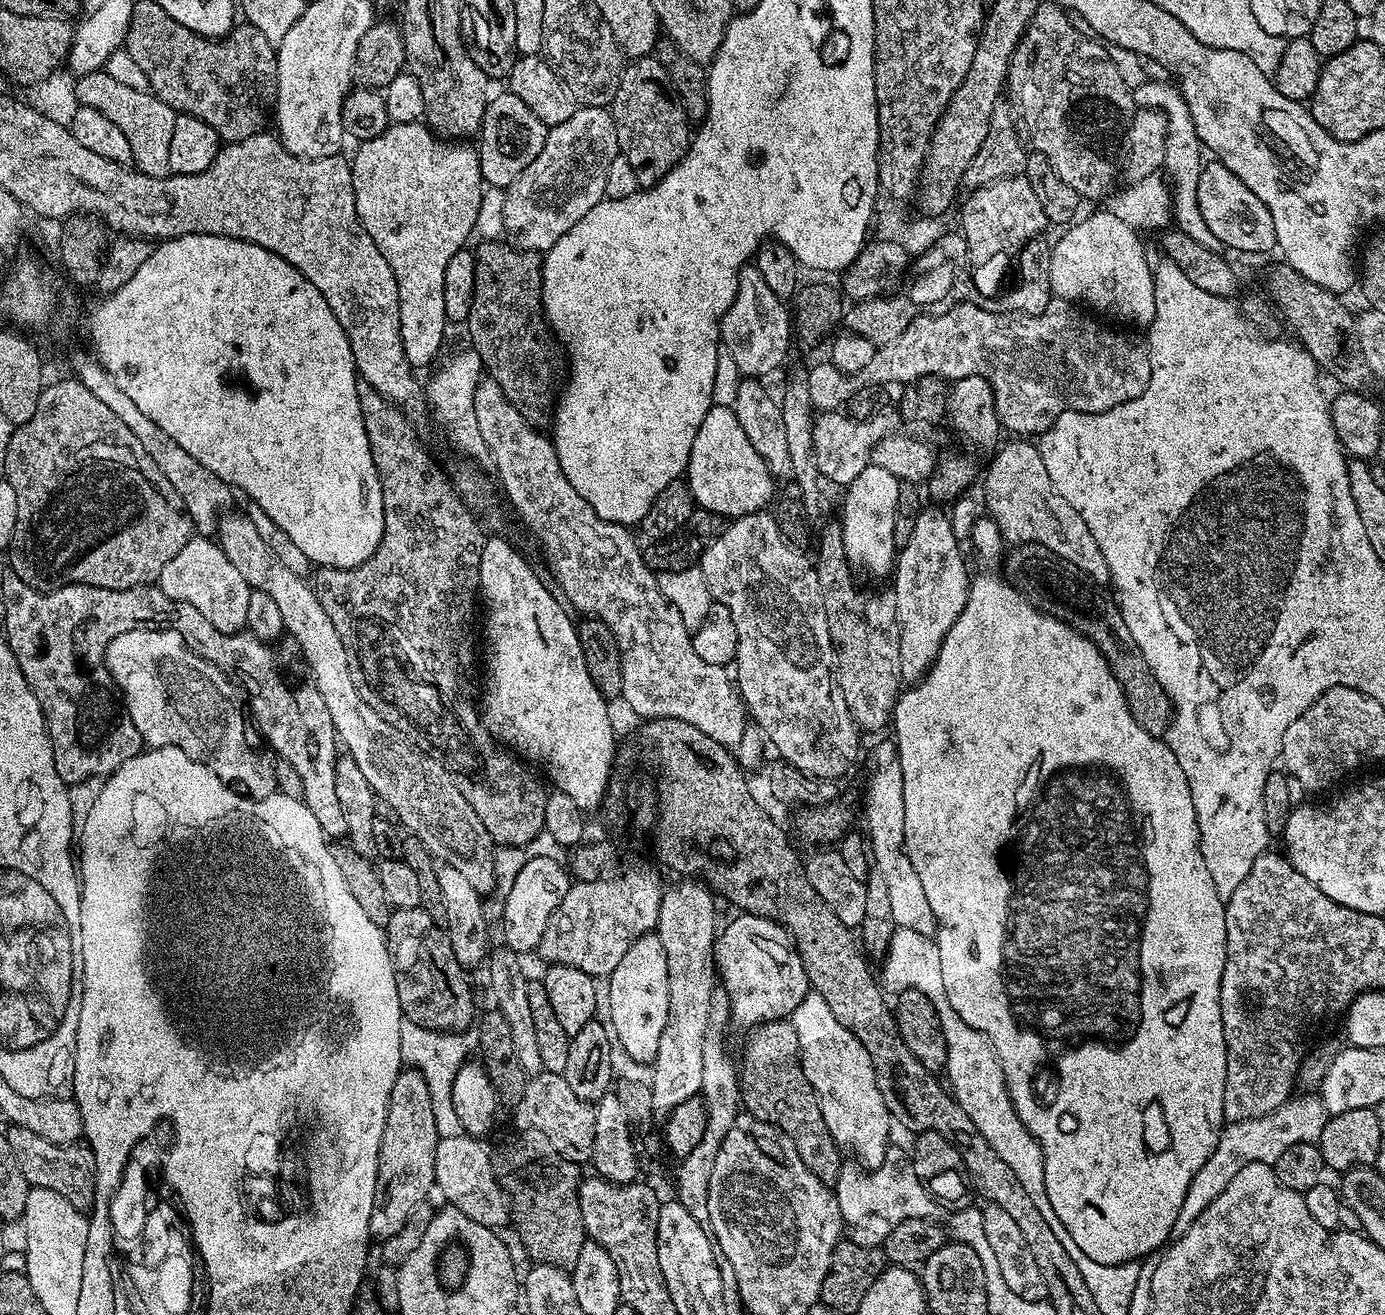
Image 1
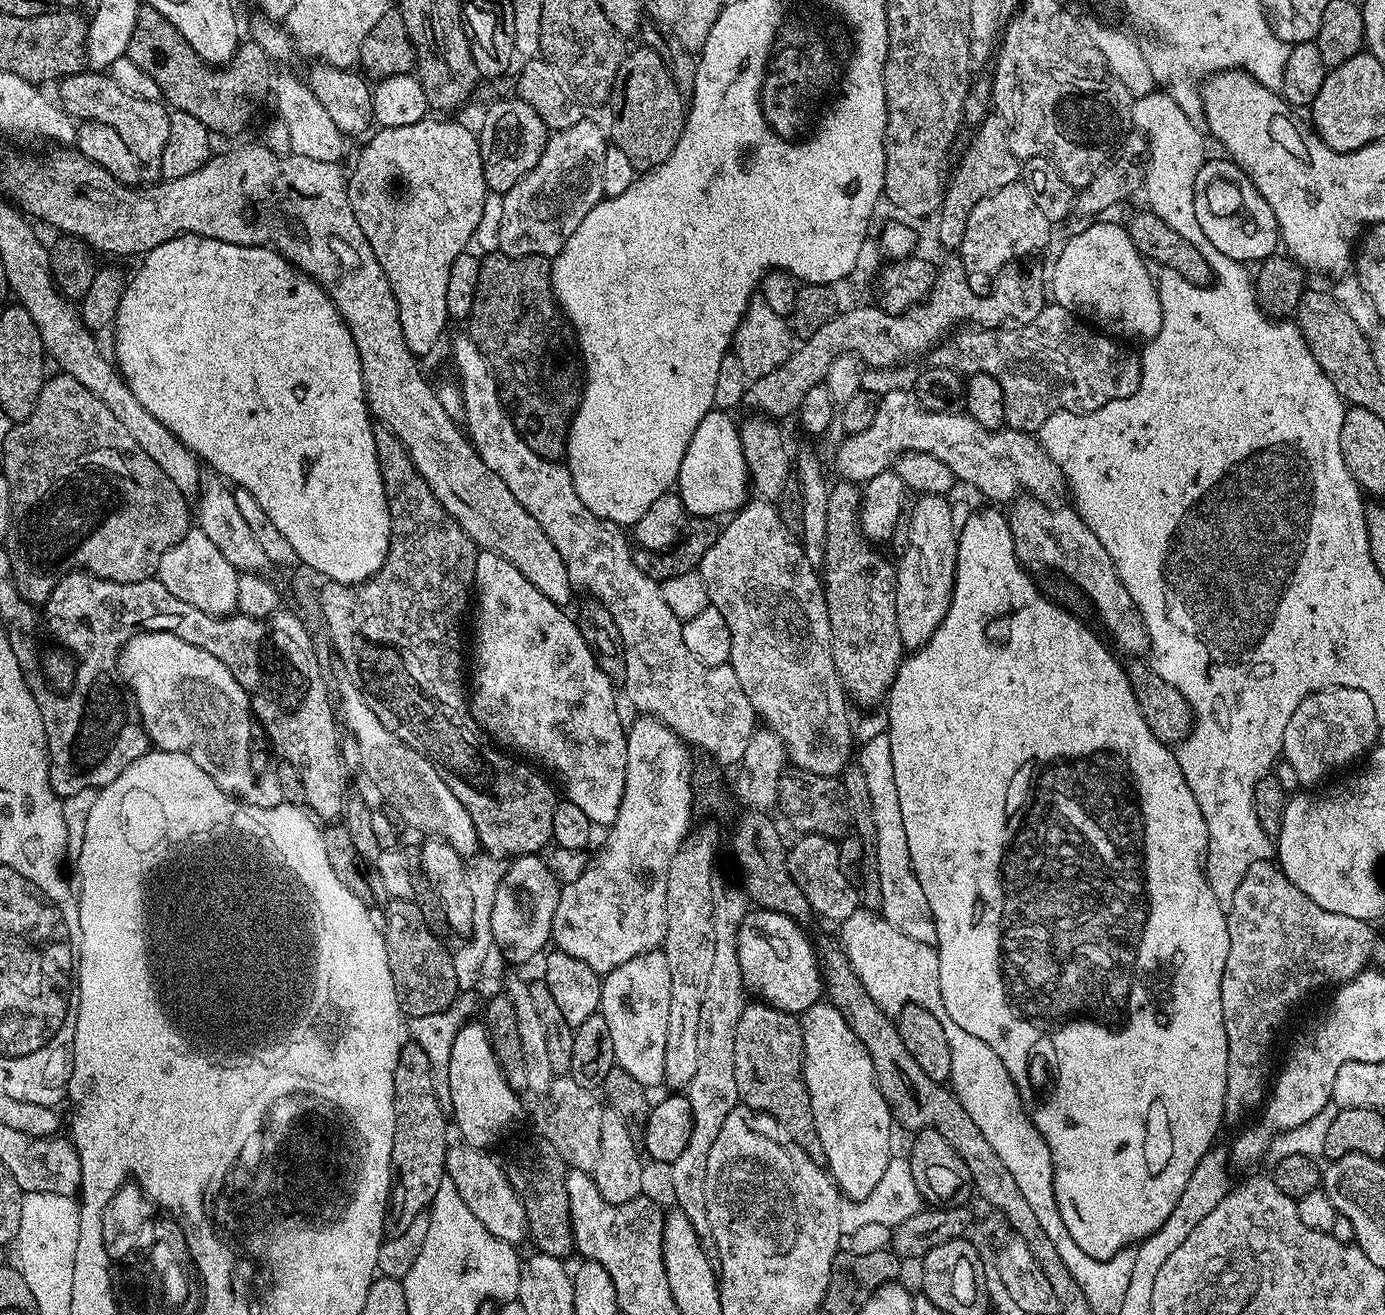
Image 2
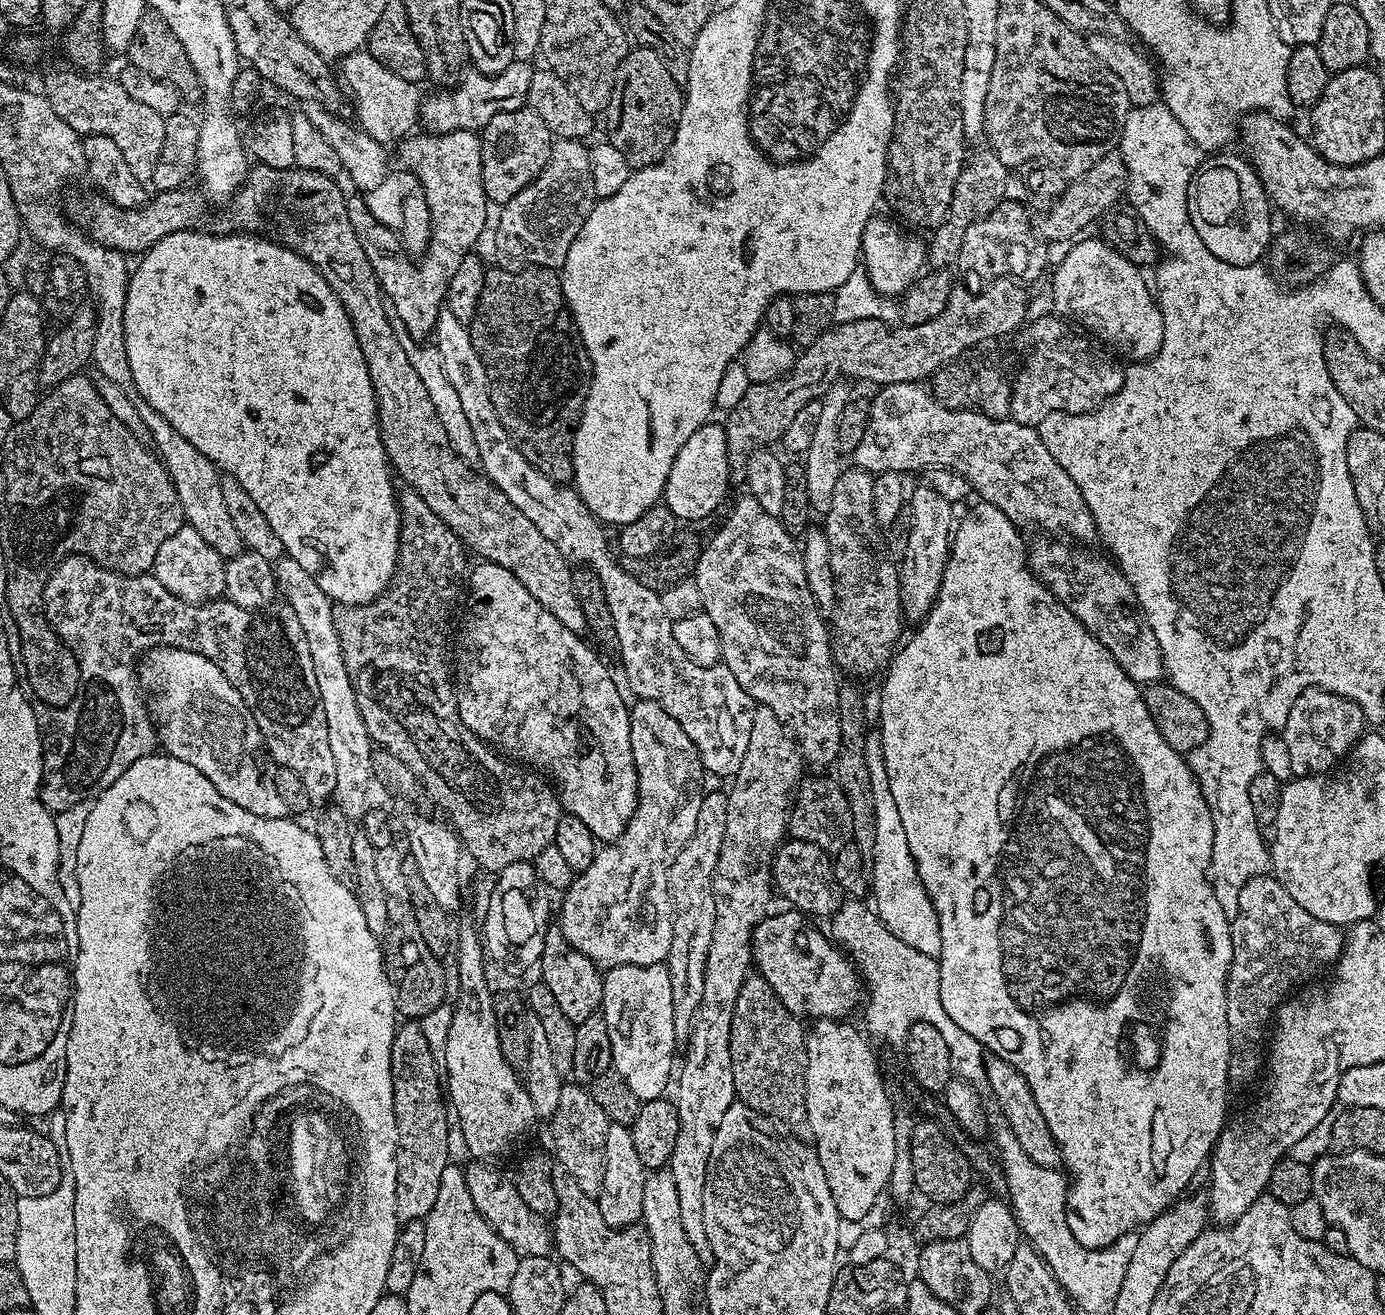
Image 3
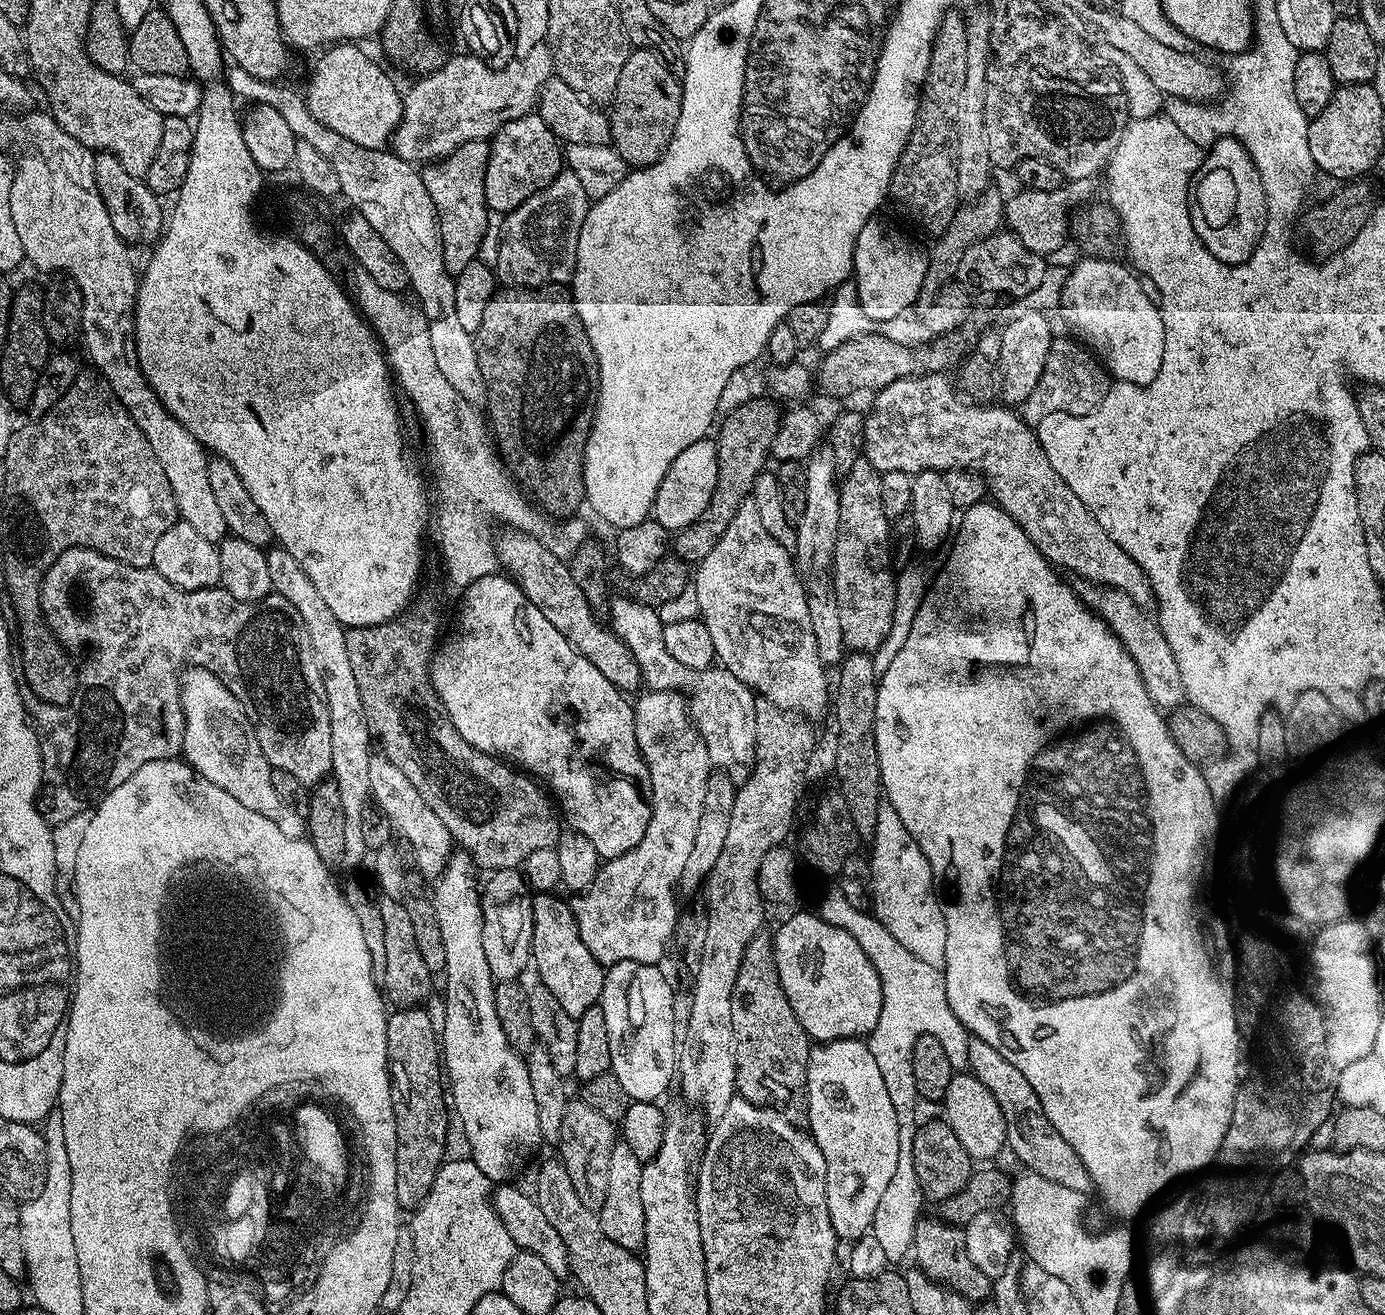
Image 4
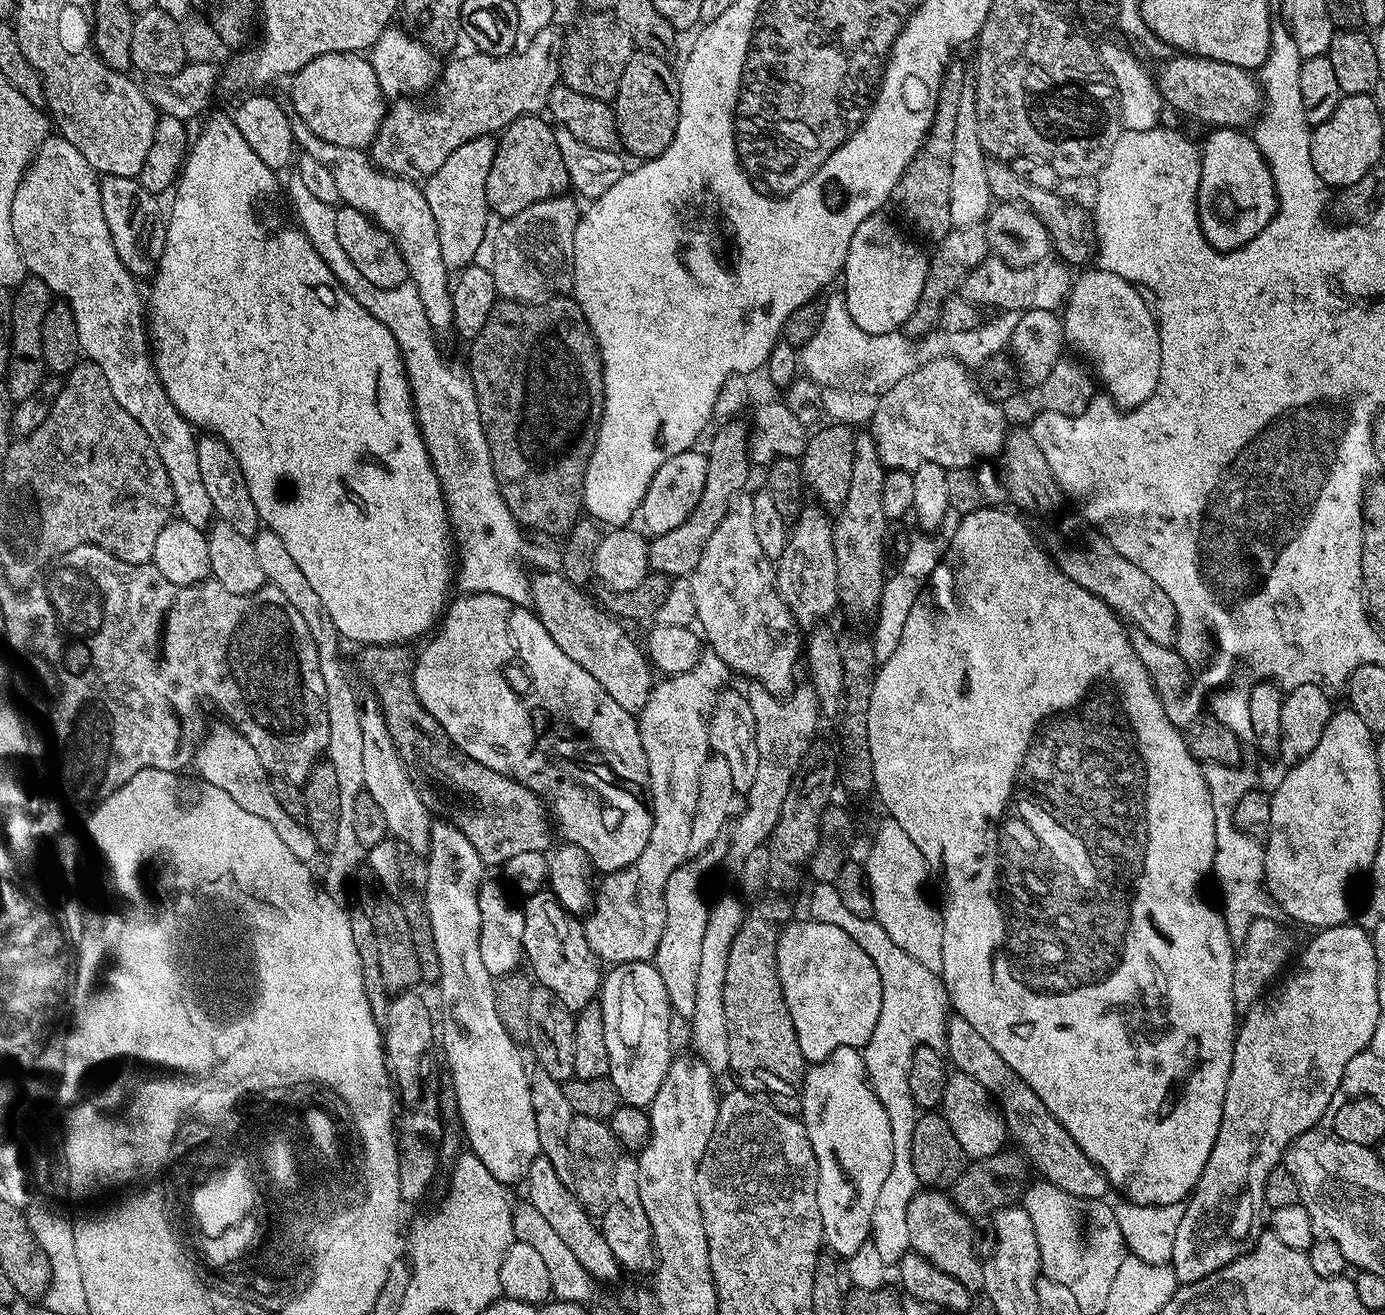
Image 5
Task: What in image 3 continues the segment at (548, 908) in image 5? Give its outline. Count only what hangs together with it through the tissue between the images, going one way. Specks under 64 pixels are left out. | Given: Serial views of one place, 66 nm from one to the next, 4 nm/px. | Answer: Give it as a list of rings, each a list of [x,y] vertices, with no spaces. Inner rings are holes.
[[[552,926],[544,933],[544,949],[538,965],[539,979],[550,986],[550,994],[558,1001],[558,1006],[566,1013],[566,1018],[574,1025],[586,1022],[586,1018],[597,1015],[604,1002],[604,977],[601,969],[597,968],[586,954],[574,950],[560,927]]]

